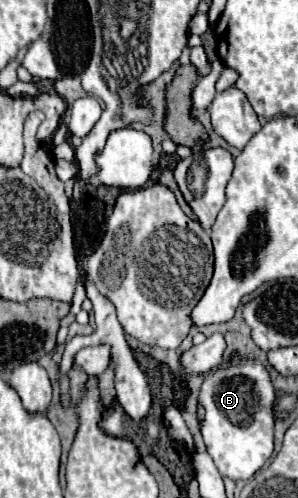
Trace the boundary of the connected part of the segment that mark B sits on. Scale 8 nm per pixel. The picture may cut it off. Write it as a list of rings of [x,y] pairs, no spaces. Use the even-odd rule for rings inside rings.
[[[256,360],[212,370],[200,388],[198,402],[206,408],[202,436],[216,468],[230,480],[250,480],[274,450],[274,386],[268,370]]]

